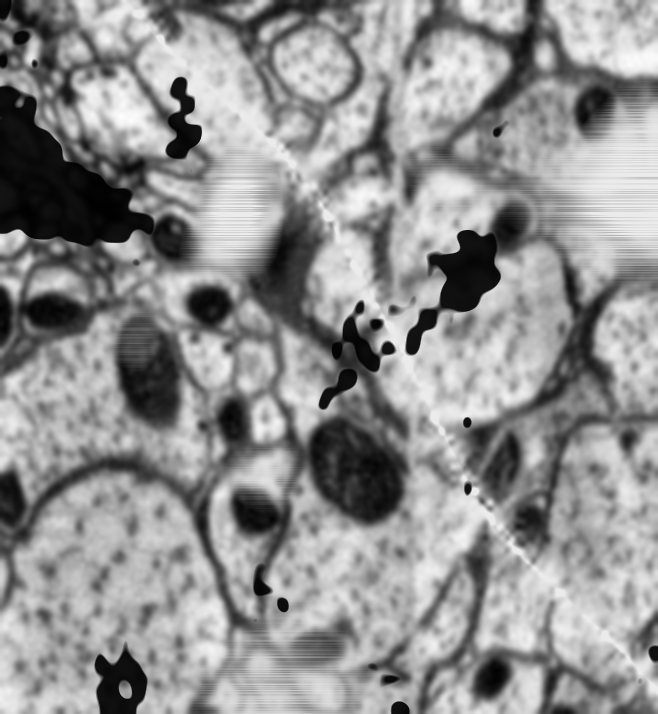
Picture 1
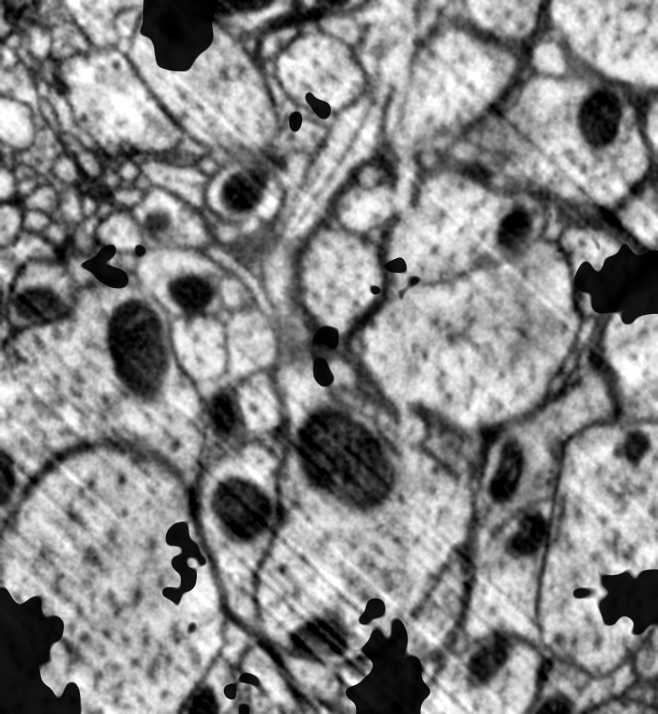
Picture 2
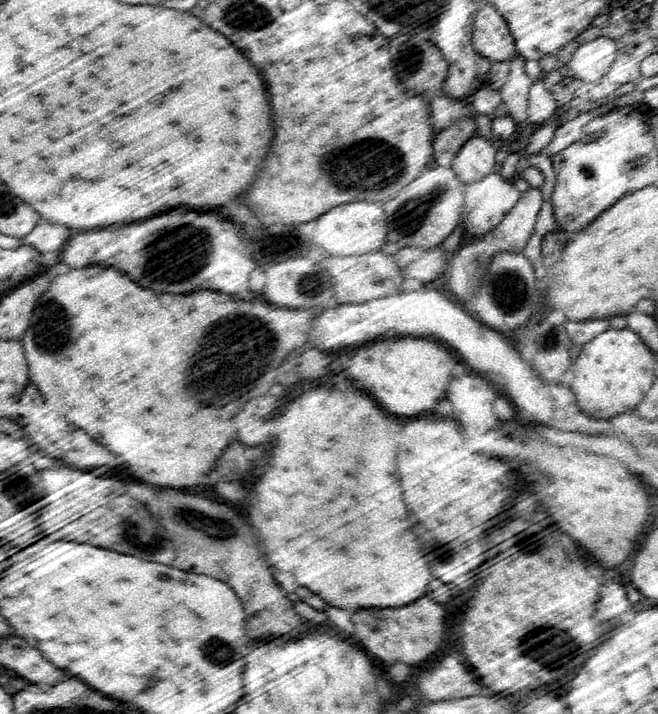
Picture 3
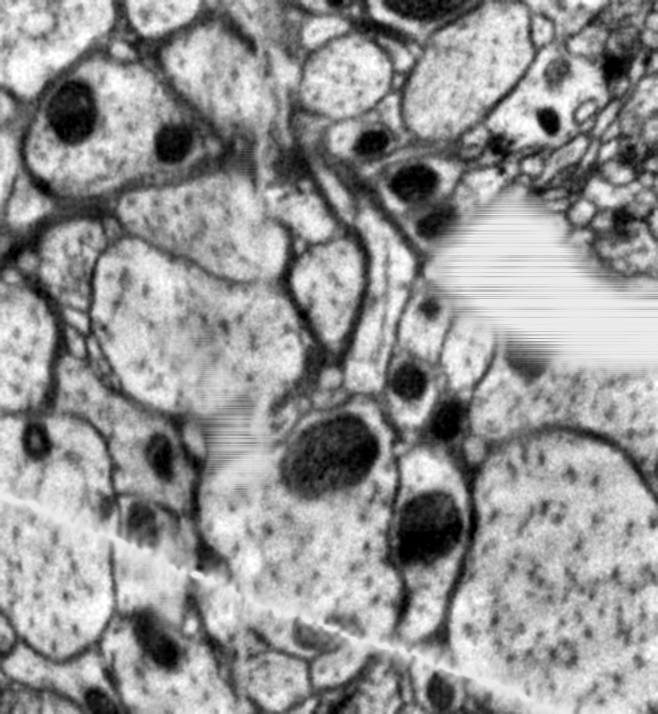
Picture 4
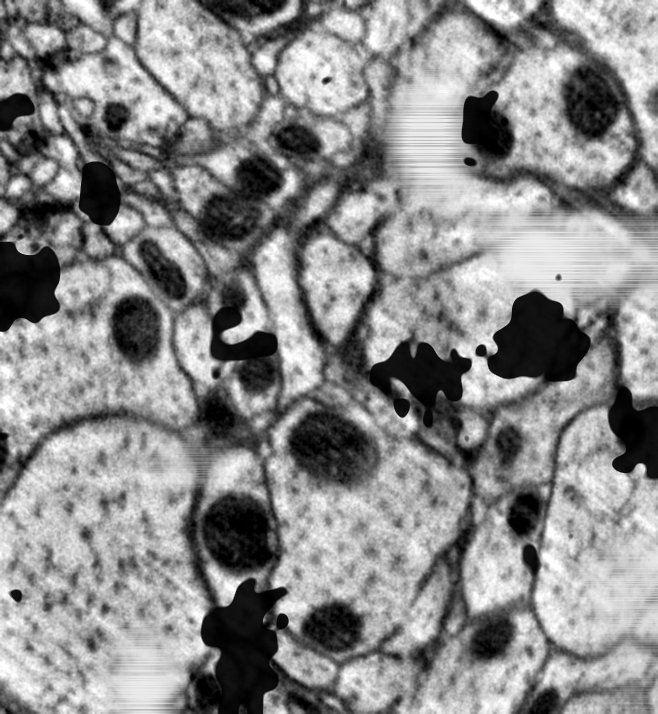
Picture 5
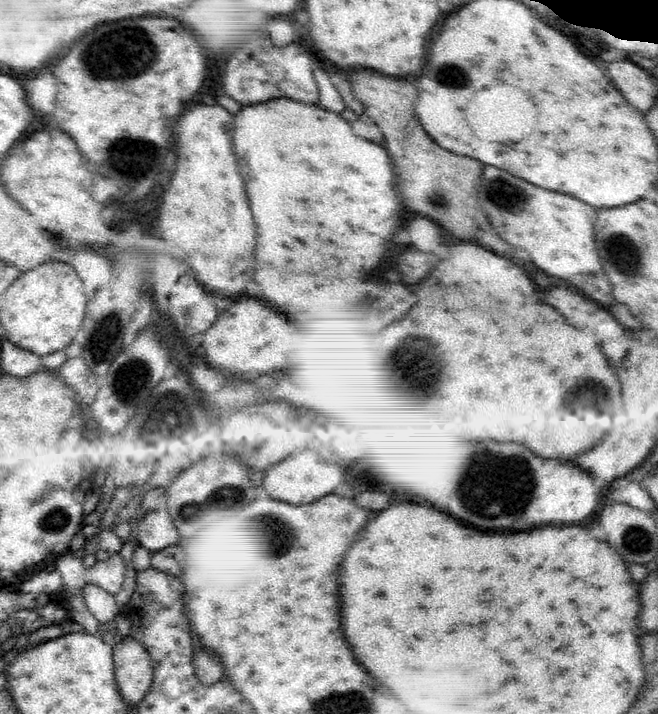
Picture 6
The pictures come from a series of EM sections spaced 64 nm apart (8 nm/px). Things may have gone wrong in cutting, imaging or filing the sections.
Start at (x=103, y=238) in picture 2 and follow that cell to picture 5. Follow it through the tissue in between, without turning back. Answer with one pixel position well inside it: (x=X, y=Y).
(x=122, y=223)

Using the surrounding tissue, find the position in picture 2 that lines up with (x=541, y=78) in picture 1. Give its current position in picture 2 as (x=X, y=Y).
(x=547, y=87)

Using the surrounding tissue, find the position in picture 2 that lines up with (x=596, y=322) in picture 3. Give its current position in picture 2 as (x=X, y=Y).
(x=271, y=94)

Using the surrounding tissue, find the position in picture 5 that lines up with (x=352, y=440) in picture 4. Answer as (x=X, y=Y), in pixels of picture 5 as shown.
(x=315, y=436)

